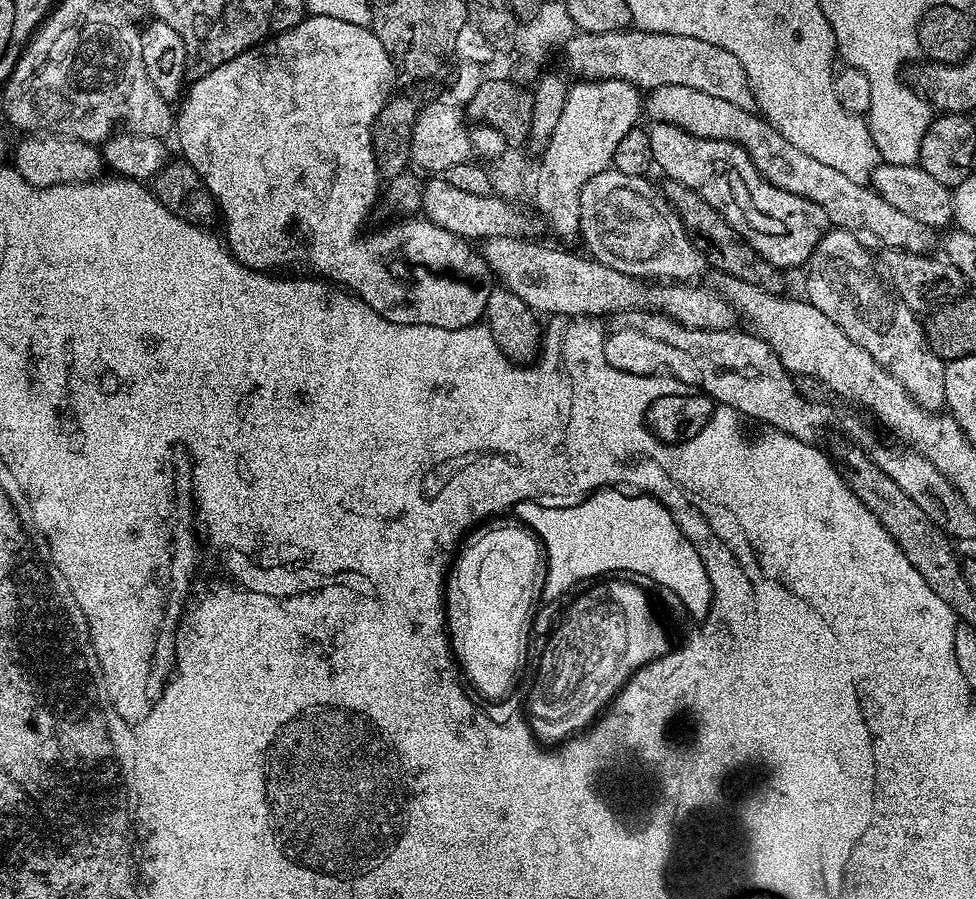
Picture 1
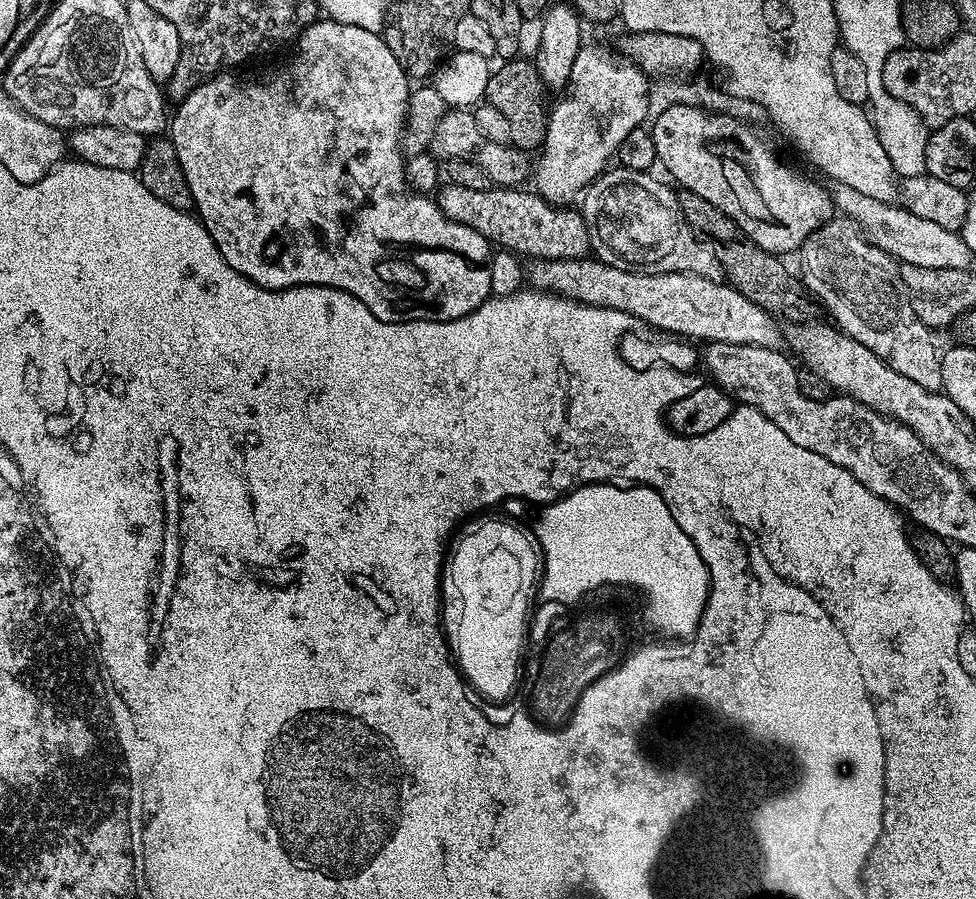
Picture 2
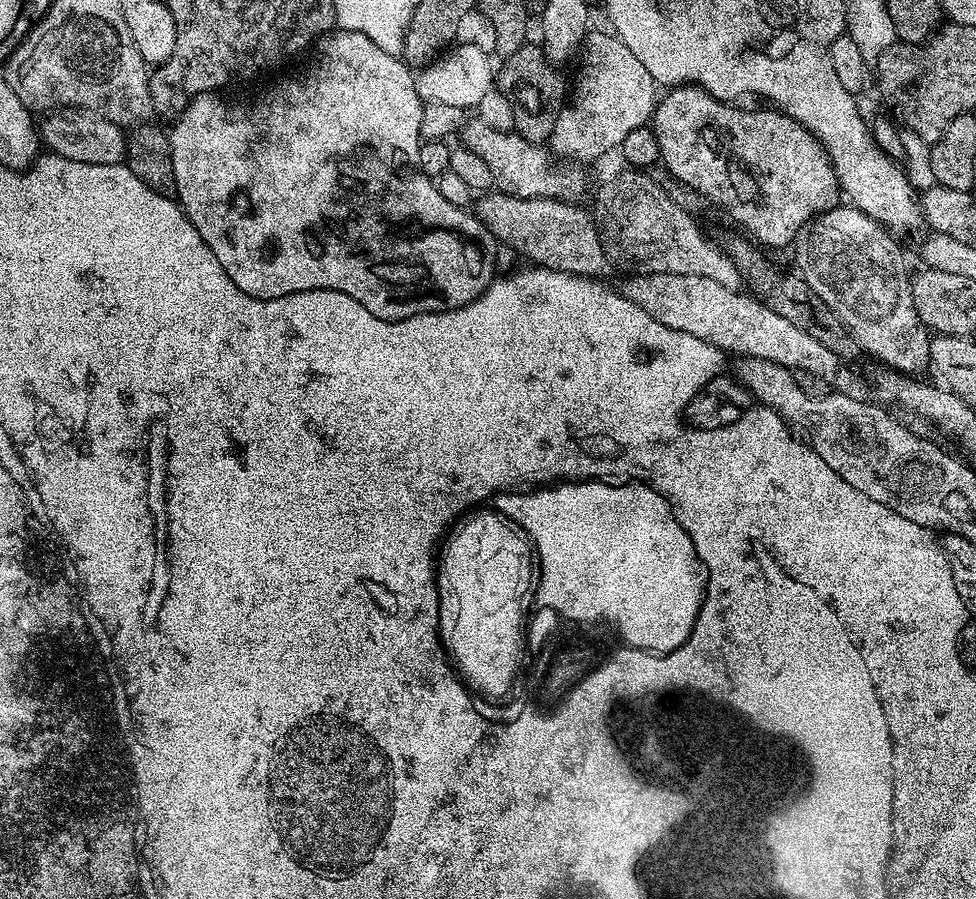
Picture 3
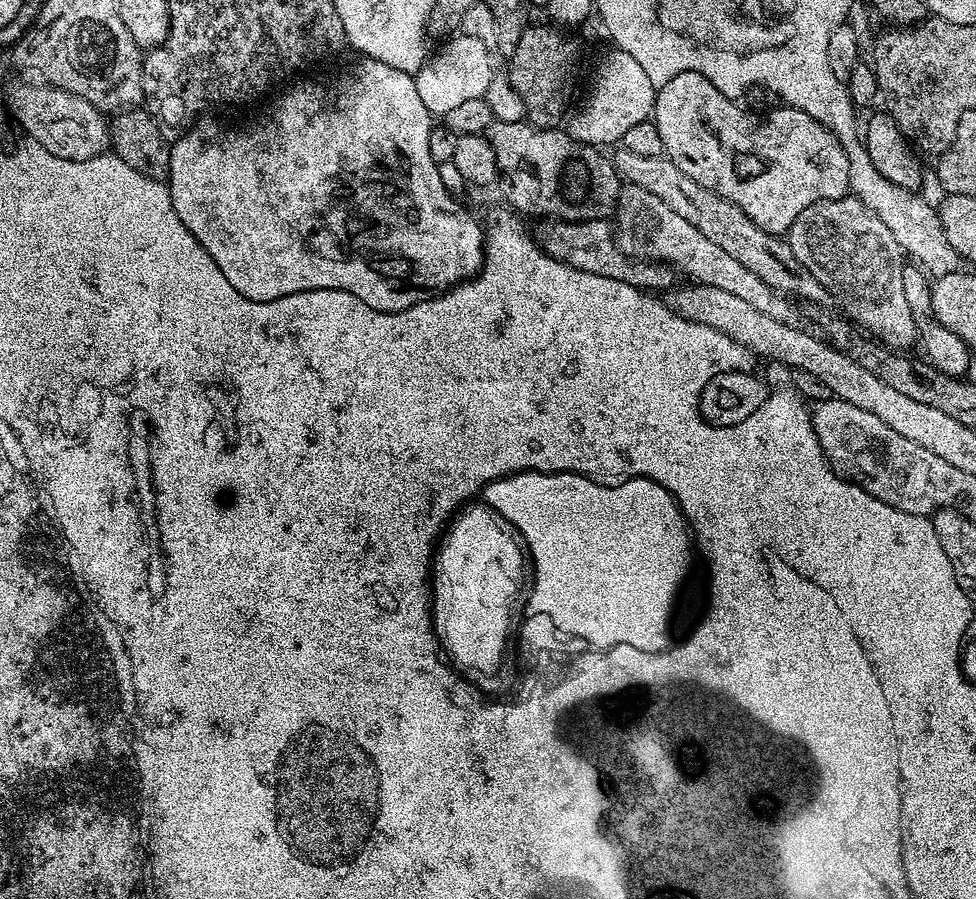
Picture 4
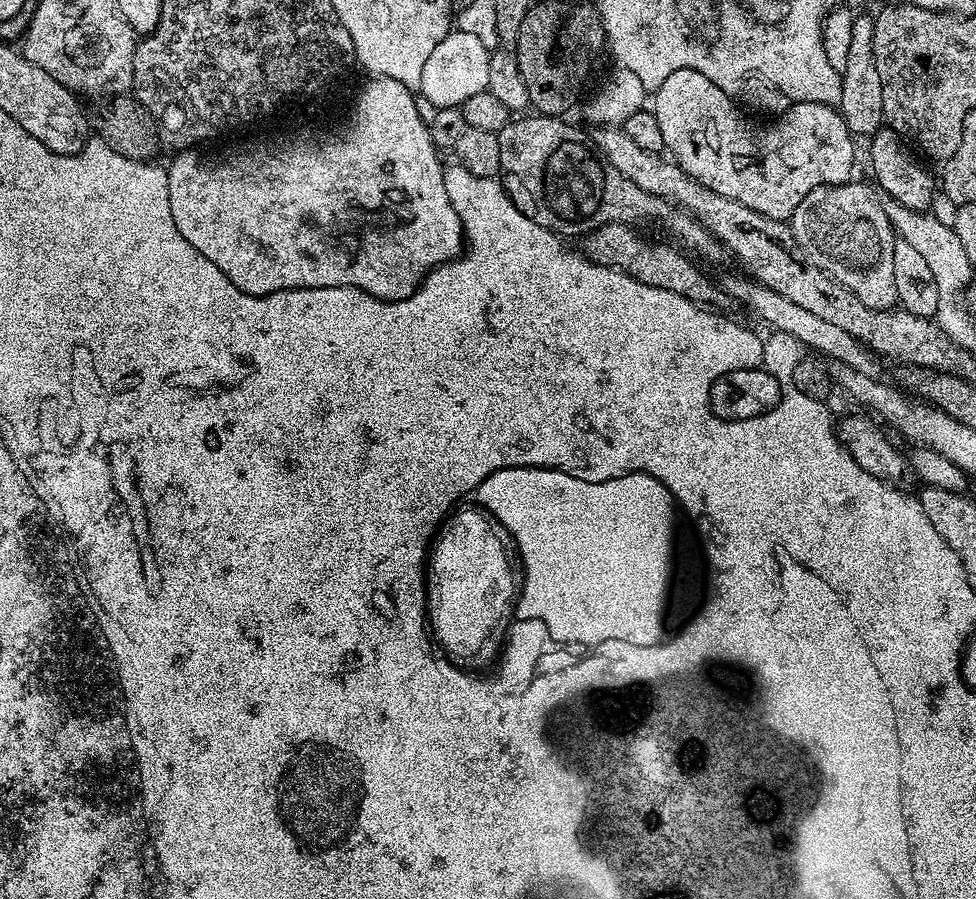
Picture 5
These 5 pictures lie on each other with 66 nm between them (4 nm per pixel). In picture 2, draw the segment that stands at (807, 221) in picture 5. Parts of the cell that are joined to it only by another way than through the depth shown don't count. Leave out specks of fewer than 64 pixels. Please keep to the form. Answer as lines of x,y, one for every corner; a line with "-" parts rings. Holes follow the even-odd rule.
847,218
827,220
814,234
806,238
798,253
800,259
799,275
804,281
804,287
822,305
825,313
833,316
835,327
845,332
854,342
862,342
866,350
873,352
882,362
886,362
898,374
906,374
906,378
914,378
918,386
931,392
940,392
944,387
942,382
941,353
936,352
936,344
932,341
933,329
928,328
914,314
914,306
910,306
910,298
904,289
900,277
898,262
886,250
878,250
864,237
860,227

